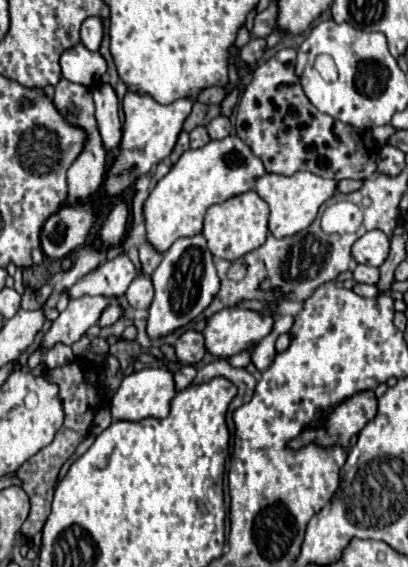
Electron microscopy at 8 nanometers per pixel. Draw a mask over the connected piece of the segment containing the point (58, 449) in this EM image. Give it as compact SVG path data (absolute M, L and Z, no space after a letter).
M59 368L59 370L49 370L47 378L55 384L59 384L59 396L63 396L63 410L65 410L65 422L63 428L55 434L55 440L39 450L31 460L27 460L27 464L23 464L17 470L17 476L23 482L23 490L29 494L31 500L31 512L23 524L20 532L23 537L31 538L37 532L43 530L45 520L49 518L51 512L51 502L53 502L53 490L55 490L55 482L57 482L57 474L61 470L61 466L65 464L65 460L75 452L75 448L85 440L85 436L89 434L91 428L91 420L99 408L101 402L101 394L97 388L93 388L91 384L85 382L85 374L83 368Z

